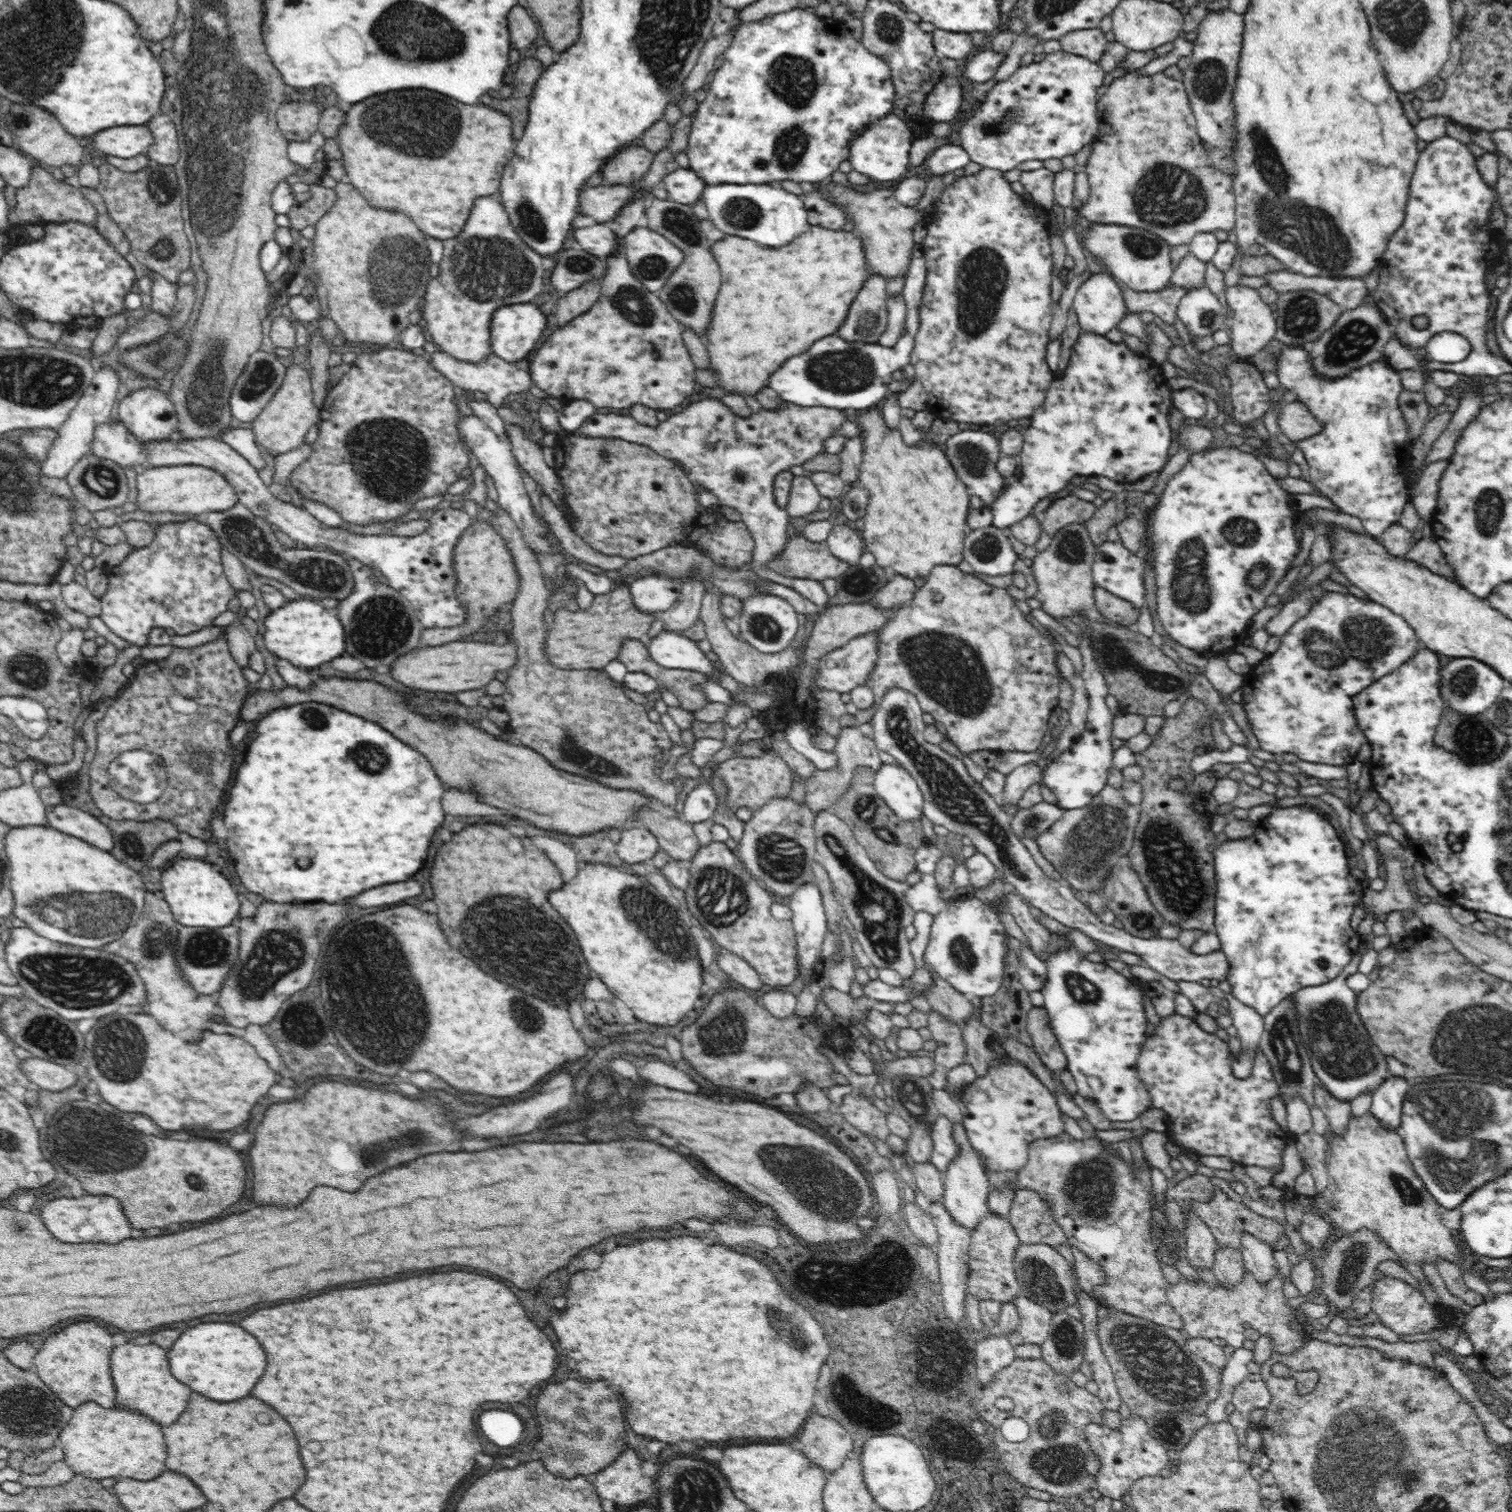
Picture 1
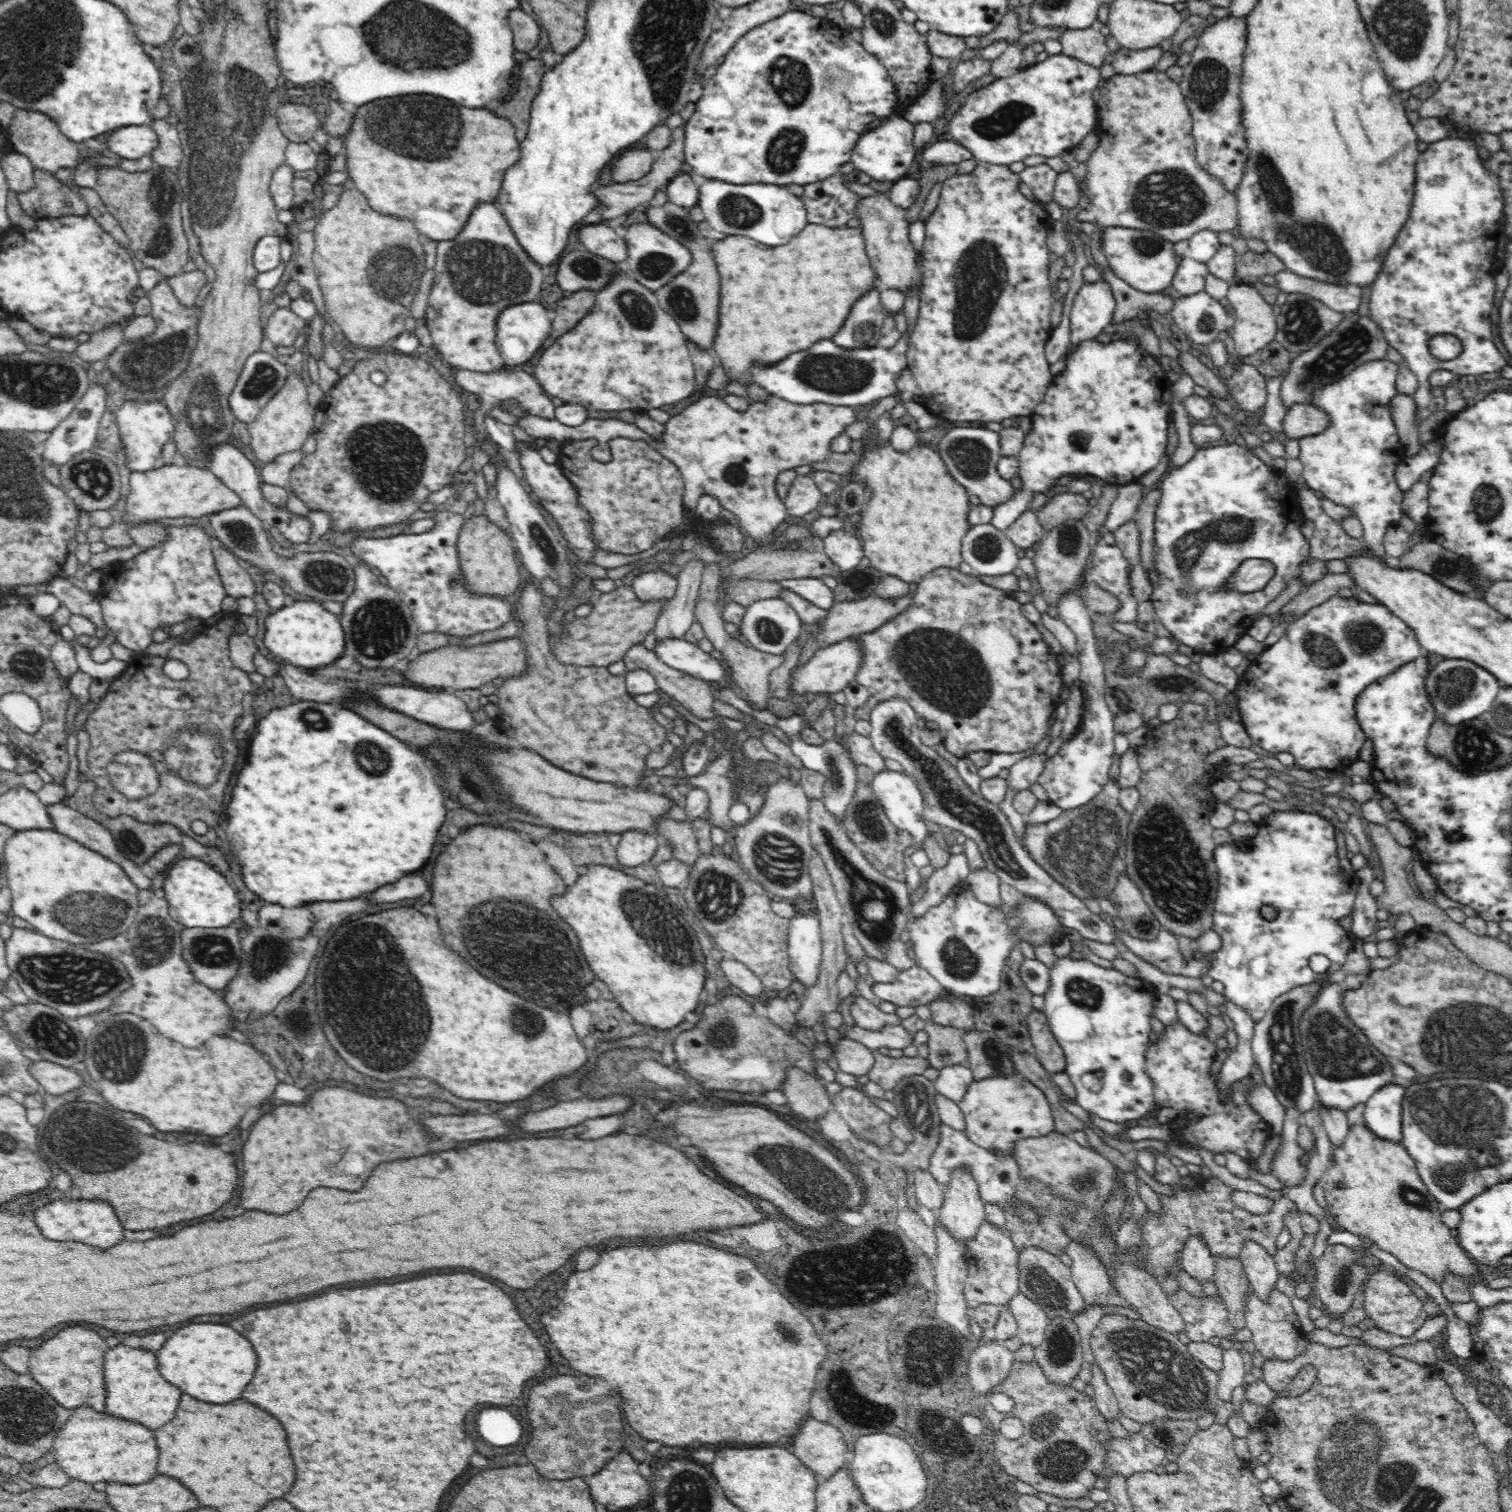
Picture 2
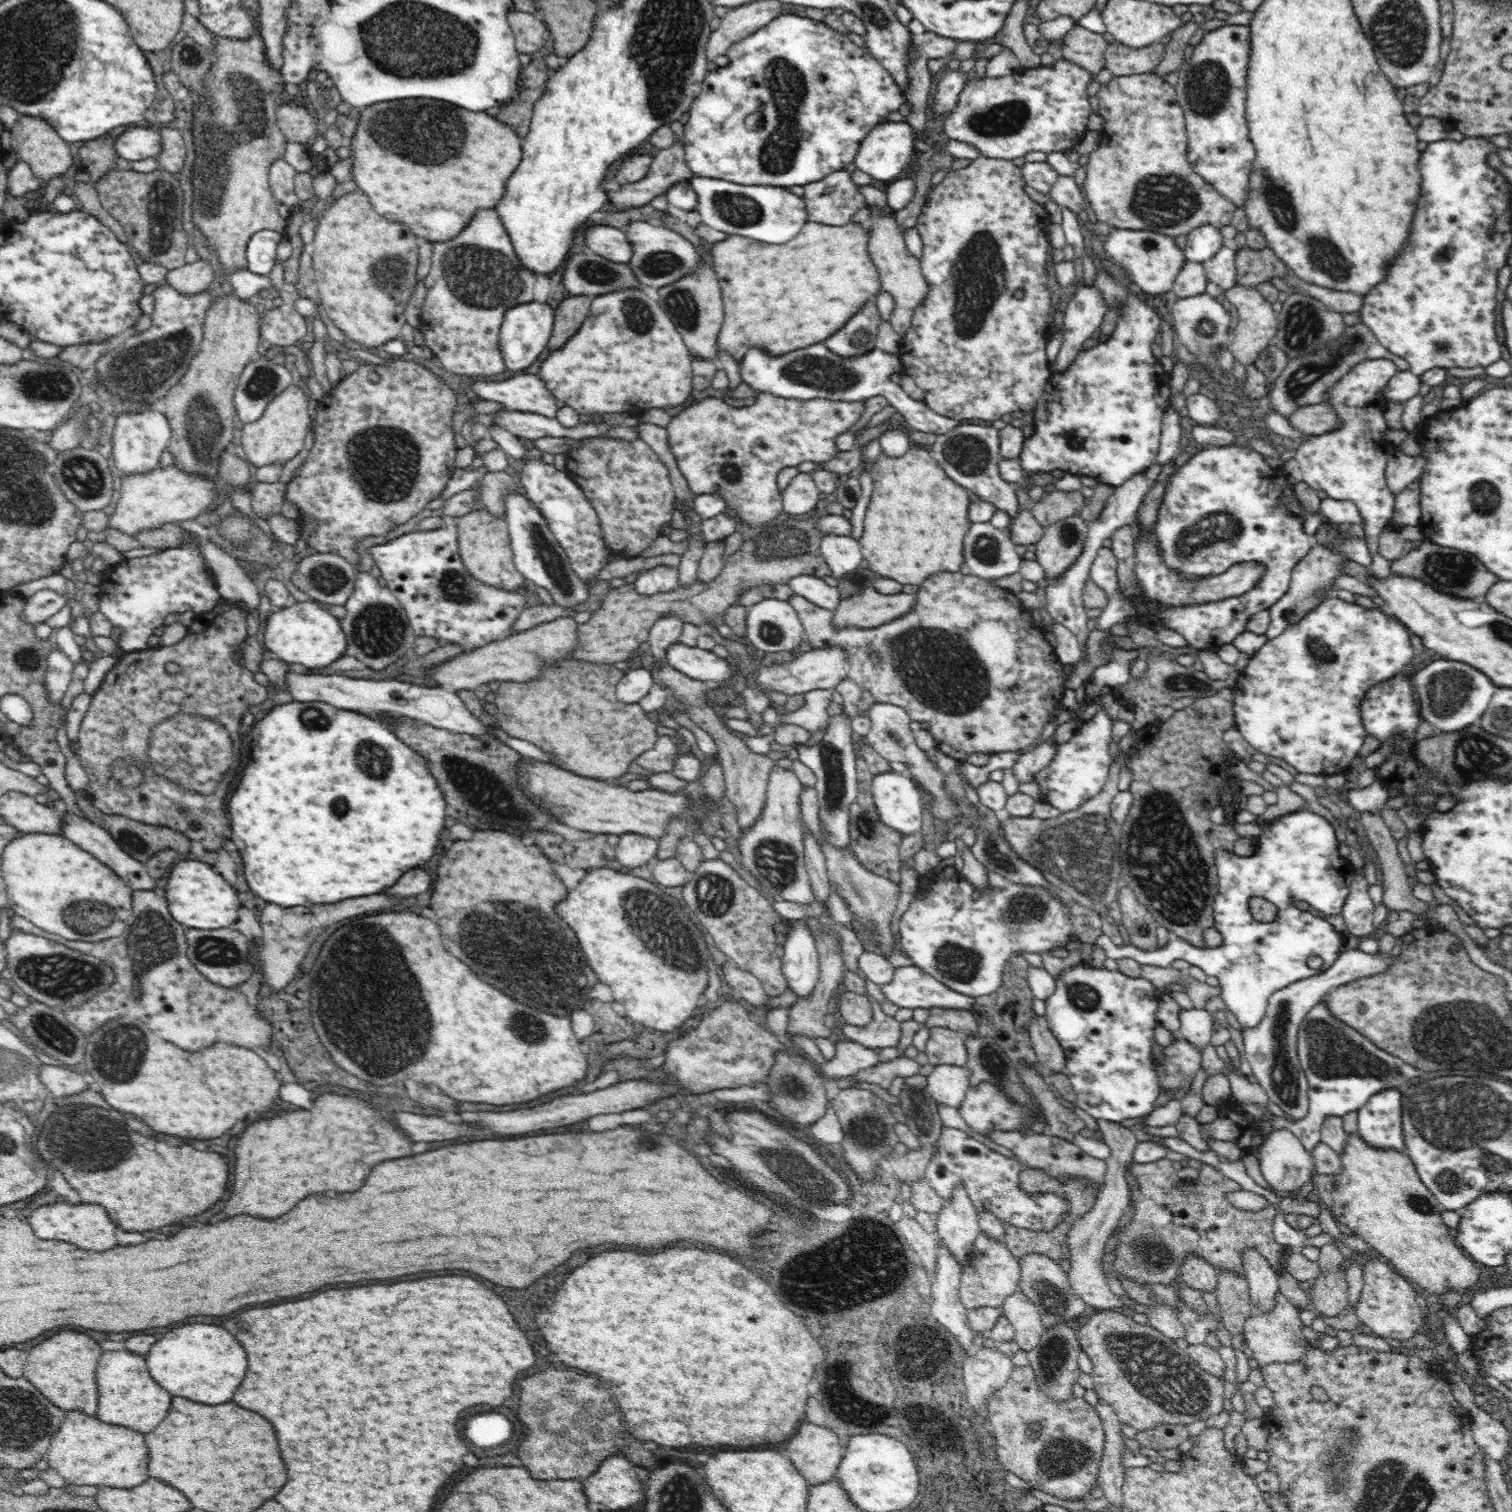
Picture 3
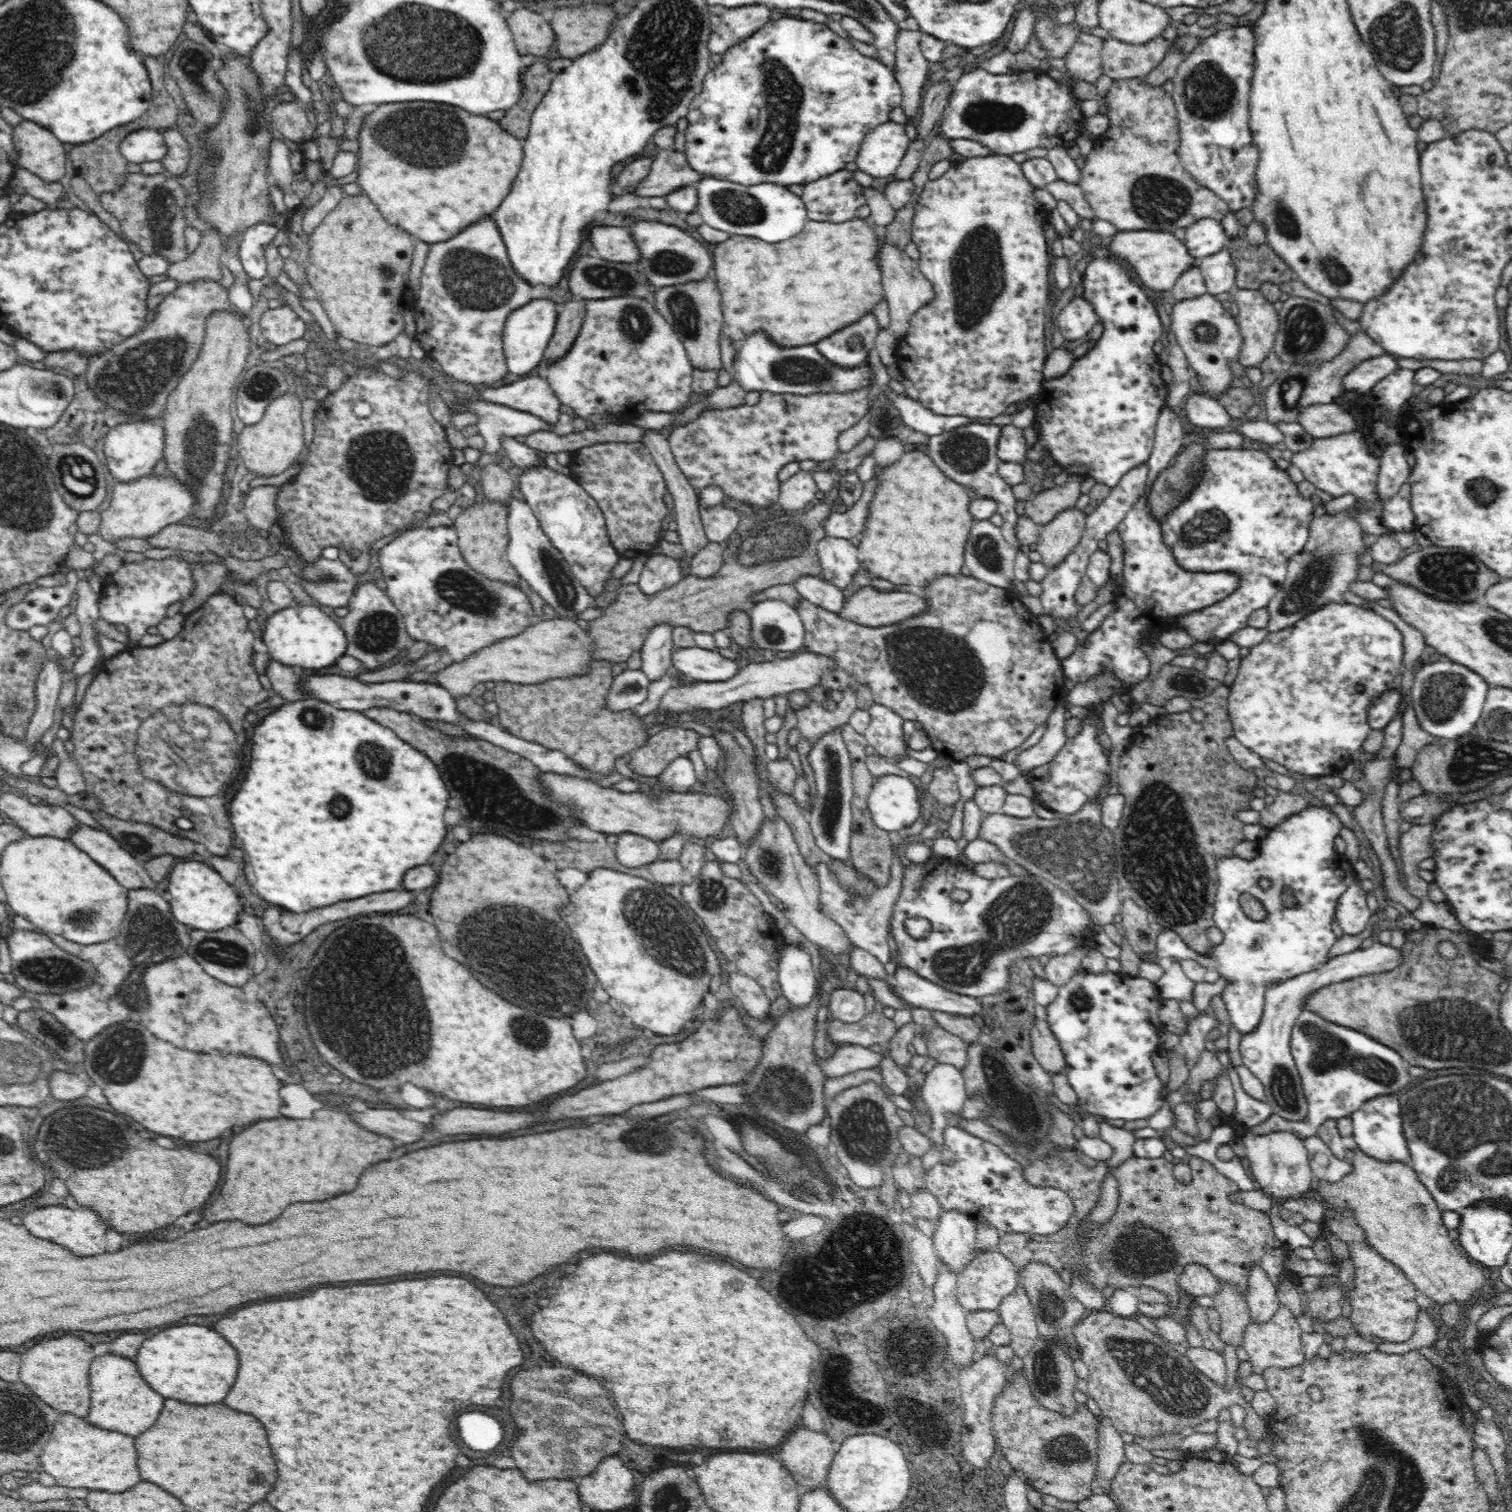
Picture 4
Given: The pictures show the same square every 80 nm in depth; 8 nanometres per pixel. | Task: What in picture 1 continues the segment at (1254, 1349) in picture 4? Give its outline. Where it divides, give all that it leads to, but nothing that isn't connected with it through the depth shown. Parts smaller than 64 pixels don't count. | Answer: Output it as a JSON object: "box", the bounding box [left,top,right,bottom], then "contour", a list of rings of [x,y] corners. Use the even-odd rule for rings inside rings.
{"box":[1167,1271,1307,1354],"contour":[[[1245,1271],[1242,1280],[1231,1289],[1220,1284],[1212,1288],[1202,1279],[1194,1281],[1181,1277],[1167,1288],[1167,1298],[1182,1317],[1183,1329],[1191,1338],[1222,1338],[1228,1345],[1239,1349],[1245,1340],[1244,1329],[1250,1327],[1264,1336],[1270,1336],[1274,1340],[1274,1350],[1280,1354],[1299,1351],[1307,1339],[1304,1334],[1298,1334],[1288,1326],[1288,1320],[1297,1316],[1286,1316],[1287,1299],[1284,1296],[1284,1280],[1279,1271],[1263,1285],[1256,1281],[1250,1271]]]}

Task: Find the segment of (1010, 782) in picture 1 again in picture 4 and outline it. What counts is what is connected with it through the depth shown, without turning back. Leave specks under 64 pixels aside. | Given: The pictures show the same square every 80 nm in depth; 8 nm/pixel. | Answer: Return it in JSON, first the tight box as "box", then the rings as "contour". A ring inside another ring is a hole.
{"box":[1015,705,1068,775],"contour":[[[1056,705],[1048,717],[1046,730],[1039,742],[1017,756],[1015,763],[1022,775],[1031,775],[1034,768],[1048,764],[1062,750],[1068,740],[1064,733],[1064,712],[1066,709],[1062,705]]]}

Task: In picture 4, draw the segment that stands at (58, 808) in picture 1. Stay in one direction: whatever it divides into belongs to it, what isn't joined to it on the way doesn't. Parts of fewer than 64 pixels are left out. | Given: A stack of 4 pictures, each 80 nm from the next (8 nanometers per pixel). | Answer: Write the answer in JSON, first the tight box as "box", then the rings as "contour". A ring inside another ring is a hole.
{"box":[69,823,156,890],"contour":[[[80,823],[79,826],[69,839],[80,850],[90,854],[100,866],[104,866],[123,887],[129,890],[154,888],[156,883],[146,873],[144,862],[124,850],[111,834],[84,823]]]}

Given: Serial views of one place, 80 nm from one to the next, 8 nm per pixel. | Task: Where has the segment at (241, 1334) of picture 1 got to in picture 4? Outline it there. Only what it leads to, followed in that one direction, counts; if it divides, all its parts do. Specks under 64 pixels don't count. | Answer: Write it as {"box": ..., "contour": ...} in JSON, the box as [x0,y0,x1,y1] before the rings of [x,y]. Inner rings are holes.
{"box":[136,1324,234,1404],"contour":[[[198,1324],[166,1328],[148,1338],[136,1356],[140,1374],[164,1398],[178,1398],[188,1404],[222,1402],[222,1394],[234,1382],[234,1350],[214,1334],[214,1330]]]}

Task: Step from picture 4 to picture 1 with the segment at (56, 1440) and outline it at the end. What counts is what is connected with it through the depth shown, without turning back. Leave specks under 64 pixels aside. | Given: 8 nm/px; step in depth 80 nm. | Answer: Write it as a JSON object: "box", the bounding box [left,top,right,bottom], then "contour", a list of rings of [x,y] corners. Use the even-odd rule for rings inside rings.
{"box":[56,1402,166,1481],"contour":[[[85,1402],[74,1409],[56,1444],[62,1447],[63,1460],[74,1474],[88,1479],[147,1481],[166,1472],[166,1442],[162,1442],[160,1426],[150,1422],[150,1418],[142,1418],[142,1414],[122,1414],[122,1410],[104,1409],[96,1402]]]}

